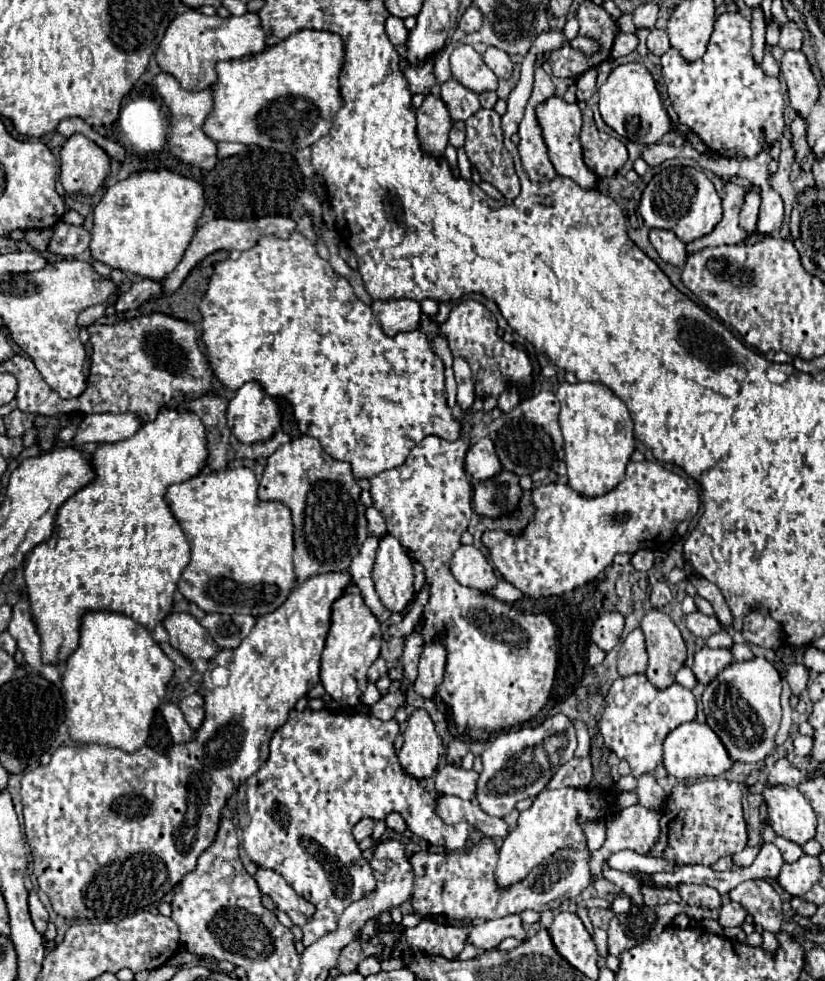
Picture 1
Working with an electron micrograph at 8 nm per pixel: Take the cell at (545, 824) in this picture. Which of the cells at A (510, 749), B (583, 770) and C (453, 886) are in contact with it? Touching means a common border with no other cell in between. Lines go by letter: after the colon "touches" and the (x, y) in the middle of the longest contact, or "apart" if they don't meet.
A: touches (540, 791)
B: touches (567, 786)
C: touches (533, 868)

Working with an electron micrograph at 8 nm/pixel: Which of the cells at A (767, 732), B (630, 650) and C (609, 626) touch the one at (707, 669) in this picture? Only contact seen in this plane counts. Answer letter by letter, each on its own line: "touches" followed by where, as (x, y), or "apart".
A: touches (720, 672)
B: apart
C: apart

